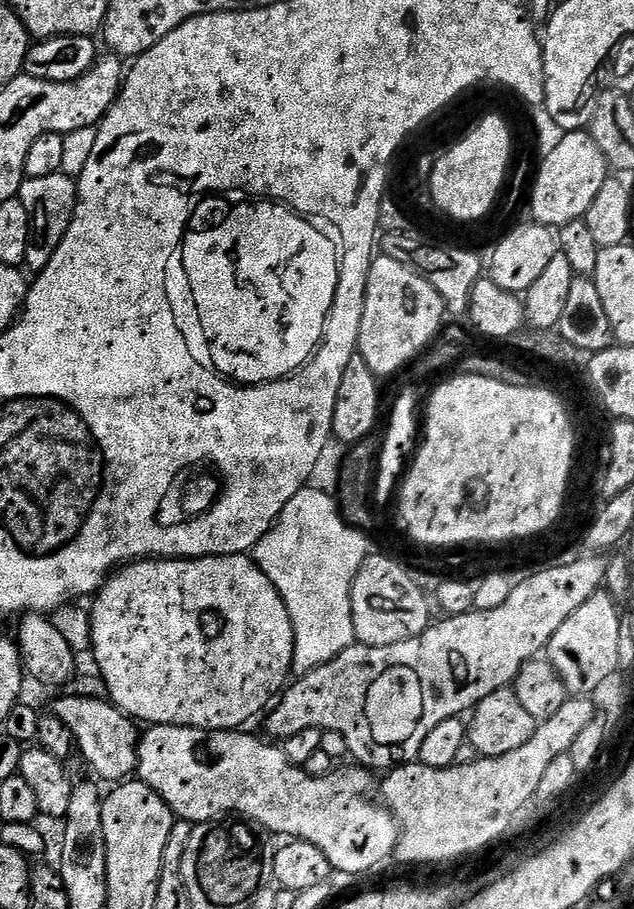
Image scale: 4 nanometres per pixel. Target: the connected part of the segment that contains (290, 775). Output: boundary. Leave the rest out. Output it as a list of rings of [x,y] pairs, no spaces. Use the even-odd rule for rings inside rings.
[[[154,724],[145,727],[139,737],[136,772],[139,780],[150,786],[150,790],[154,790],[170,806],[173,817],[188,820],[195,826],[235,814],[253,825],[261,824],[268,832],[284,836],[280,838],[305,840],[318,846],[337,873],[349,872],[356,876],[359,872],[368,872],[395,853],[398,835],[396,820],[387,808],[368,801],[369,769],[363,766],[337,767],[322,778],[314,778],[303,767],[290,763],[283,747],[264,740],[251,736],[248,730],[210,734],[206,728]]]

